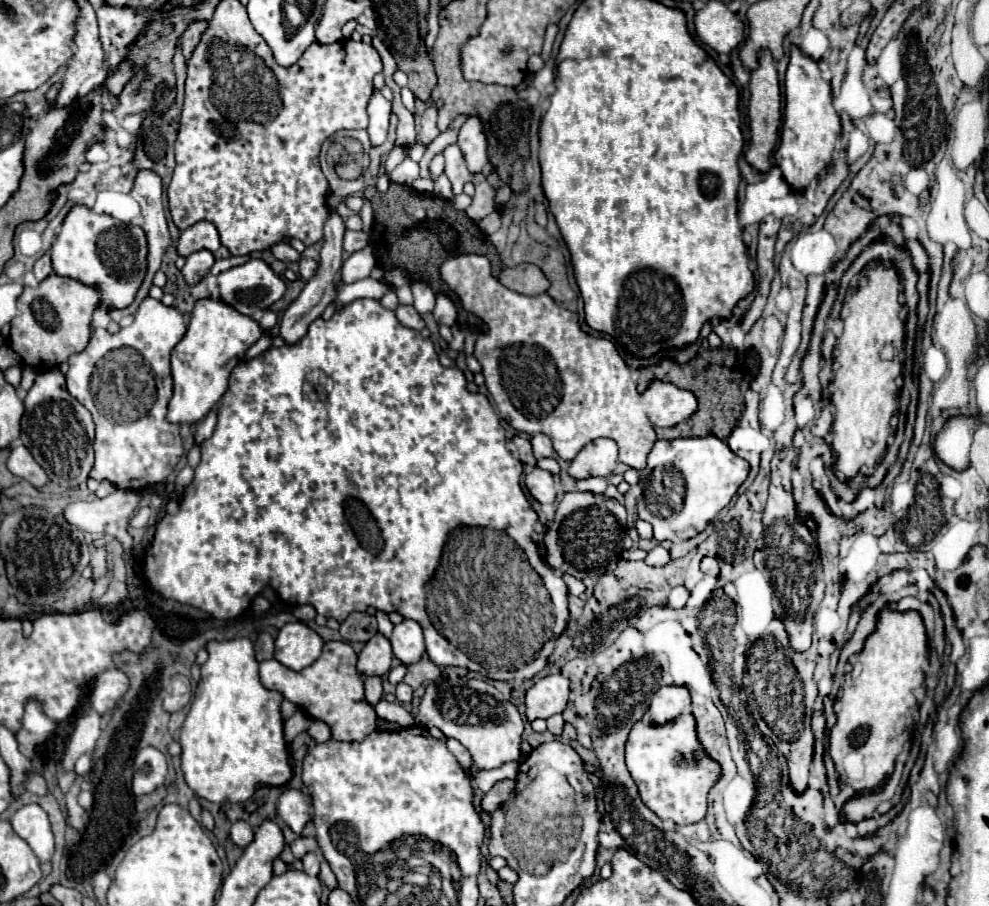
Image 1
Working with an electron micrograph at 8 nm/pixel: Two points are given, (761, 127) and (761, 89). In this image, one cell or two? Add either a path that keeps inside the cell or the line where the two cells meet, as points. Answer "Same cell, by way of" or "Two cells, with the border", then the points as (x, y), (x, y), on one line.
Same cell, by way of (763, 109)

